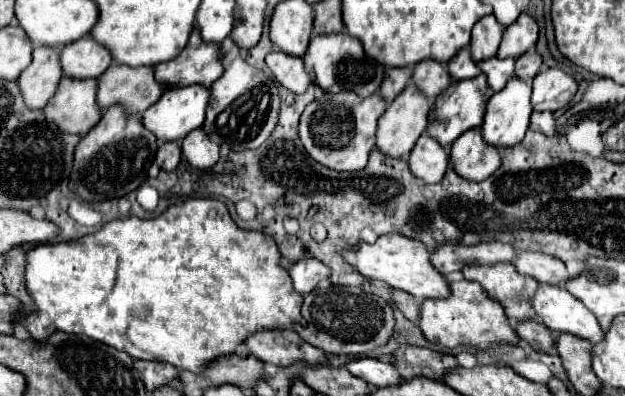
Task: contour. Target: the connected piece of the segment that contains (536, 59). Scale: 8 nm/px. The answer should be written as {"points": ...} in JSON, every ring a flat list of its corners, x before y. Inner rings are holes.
{"points":[[531,48,529,52,525,52,525,56,519,56,519,58,517,58,515,76,521,78,521,80,525,80,525,82,531,82,531,80,539,74,541,64,543,64,541,54,539,54,535,48]]}

